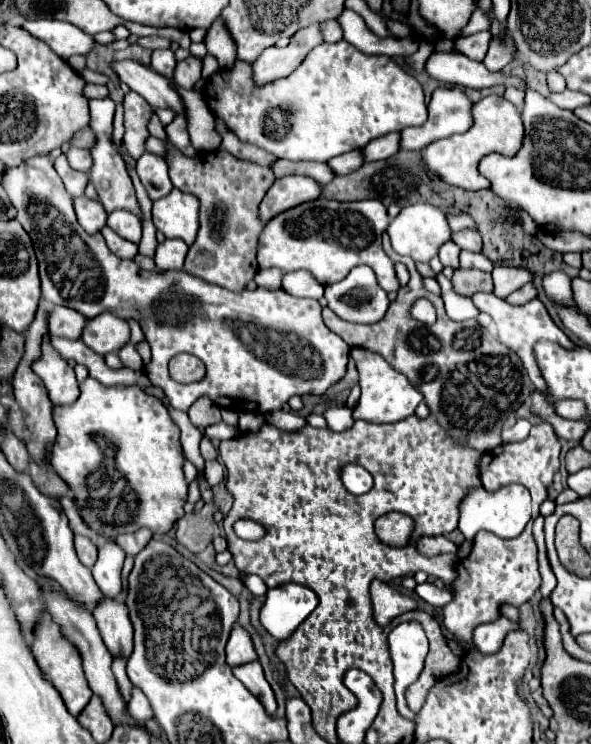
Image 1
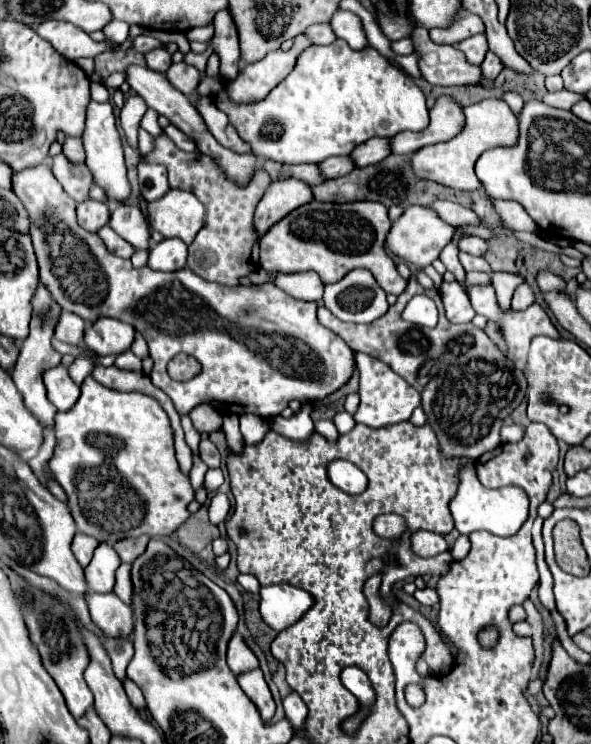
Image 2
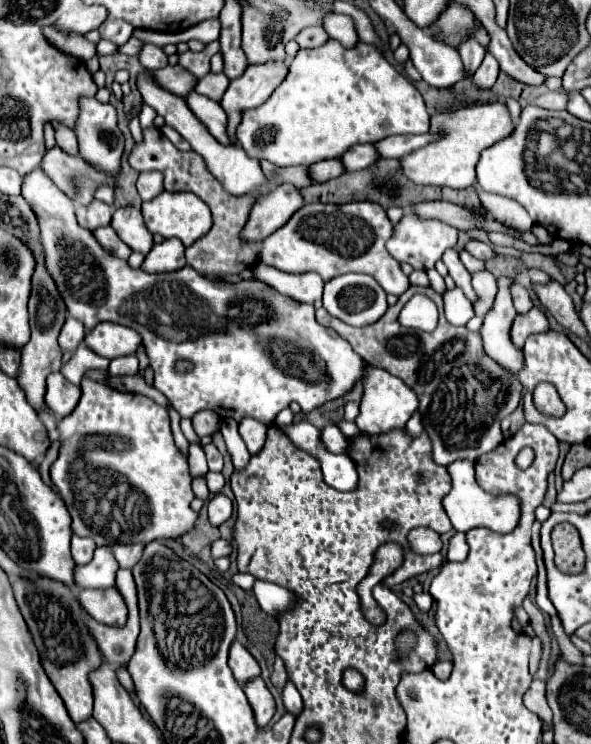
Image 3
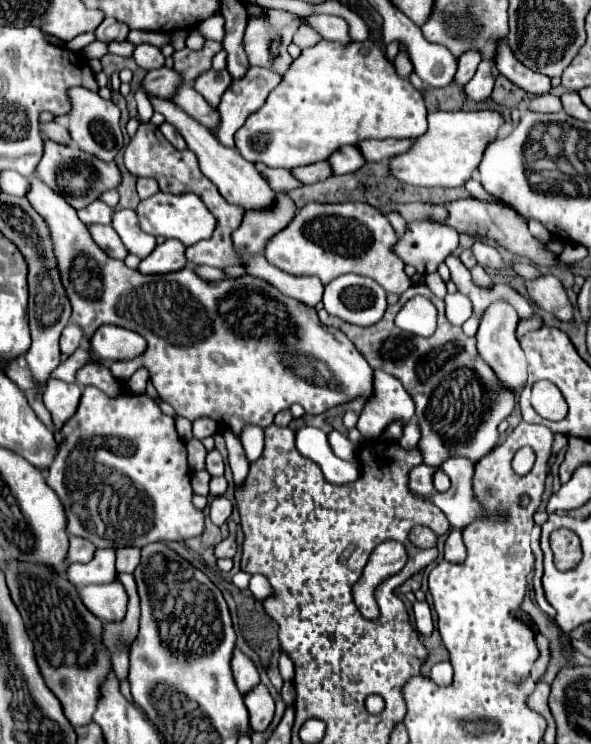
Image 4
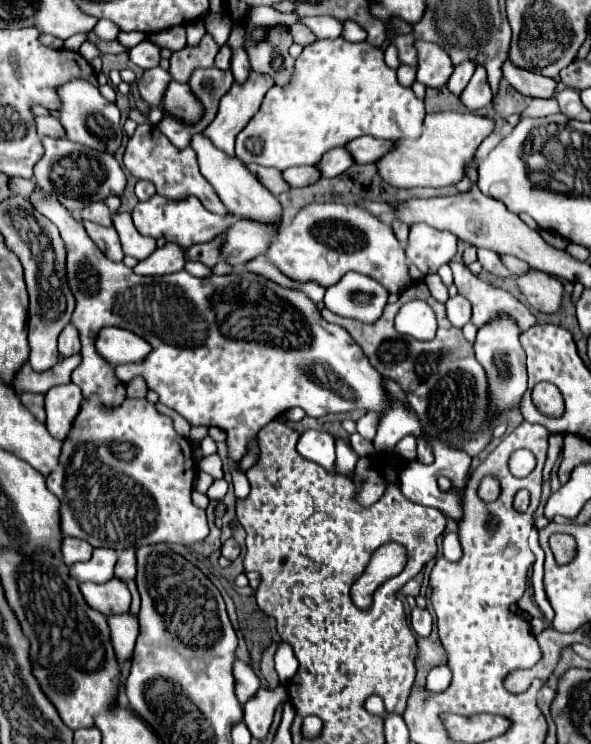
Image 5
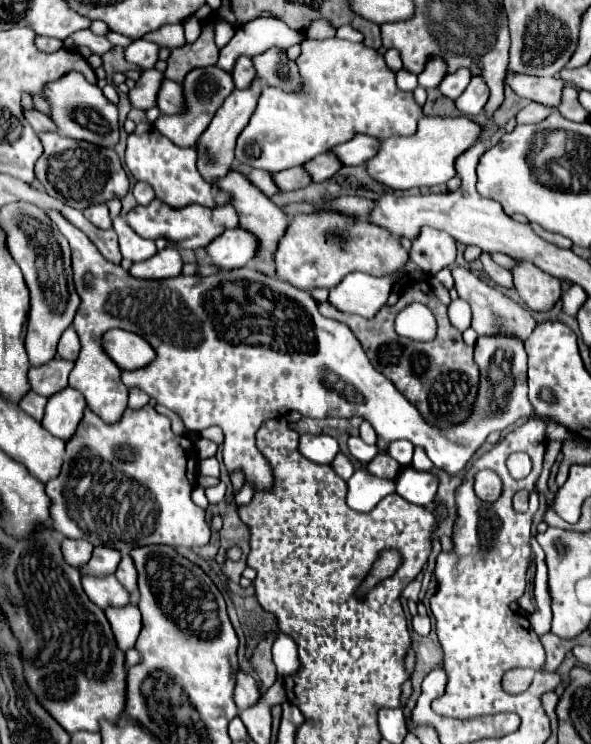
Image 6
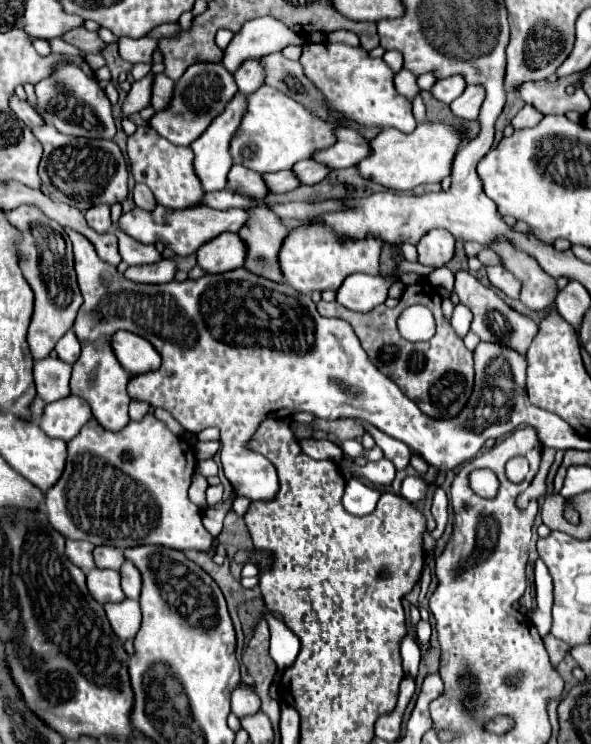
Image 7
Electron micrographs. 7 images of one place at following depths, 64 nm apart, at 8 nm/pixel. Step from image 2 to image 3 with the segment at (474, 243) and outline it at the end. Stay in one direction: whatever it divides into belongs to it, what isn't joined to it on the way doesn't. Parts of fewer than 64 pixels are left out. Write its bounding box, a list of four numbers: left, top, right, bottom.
[466,240,496,262]

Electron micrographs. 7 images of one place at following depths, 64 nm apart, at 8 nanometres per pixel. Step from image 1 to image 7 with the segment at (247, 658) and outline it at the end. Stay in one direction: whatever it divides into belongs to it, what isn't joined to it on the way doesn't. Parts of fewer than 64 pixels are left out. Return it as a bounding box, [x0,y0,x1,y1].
[232,686,260,720]

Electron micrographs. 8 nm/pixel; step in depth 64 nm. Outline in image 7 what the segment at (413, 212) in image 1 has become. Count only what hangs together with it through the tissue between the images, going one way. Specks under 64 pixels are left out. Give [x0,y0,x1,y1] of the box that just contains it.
[418,230,454,266]

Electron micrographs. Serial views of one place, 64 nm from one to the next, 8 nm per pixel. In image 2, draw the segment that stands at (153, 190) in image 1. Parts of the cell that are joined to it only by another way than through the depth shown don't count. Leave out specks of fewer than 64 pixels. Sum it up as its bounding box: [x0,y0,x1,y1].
[138,164,170,202]

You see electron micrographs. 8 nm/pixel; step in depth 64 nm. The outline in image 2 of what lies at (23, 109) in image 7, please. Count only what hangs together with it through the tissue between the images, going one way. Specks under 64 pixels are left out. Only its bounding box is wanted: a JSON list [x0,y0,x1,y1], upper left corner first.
[62,136,84,162]

